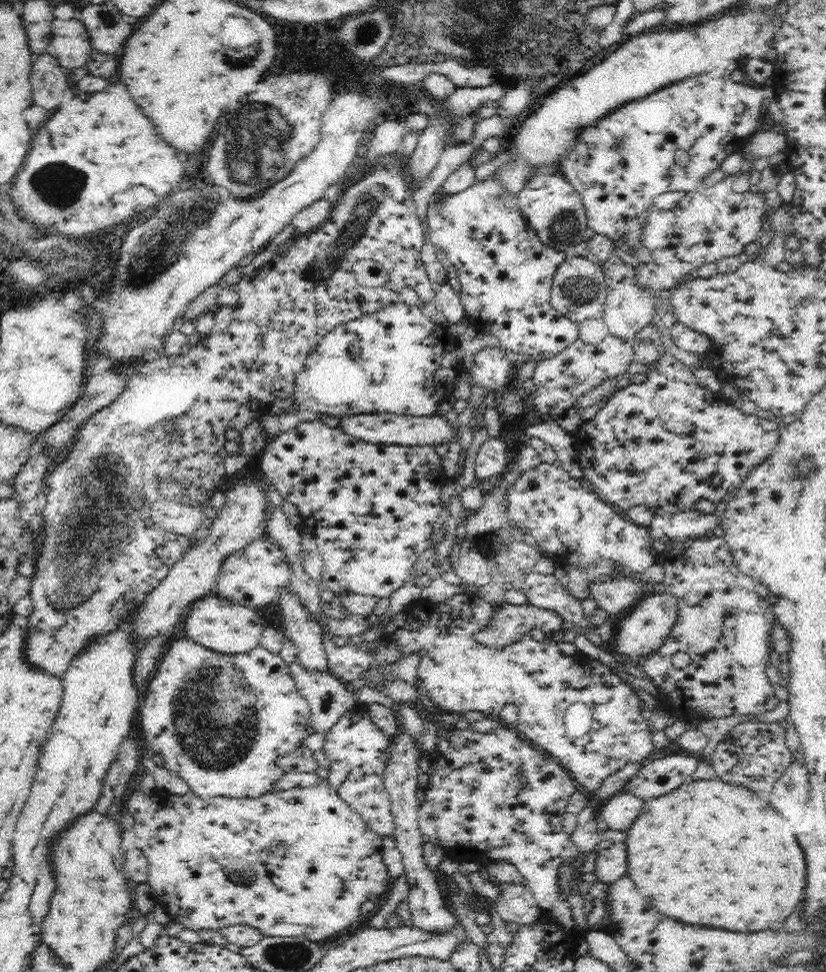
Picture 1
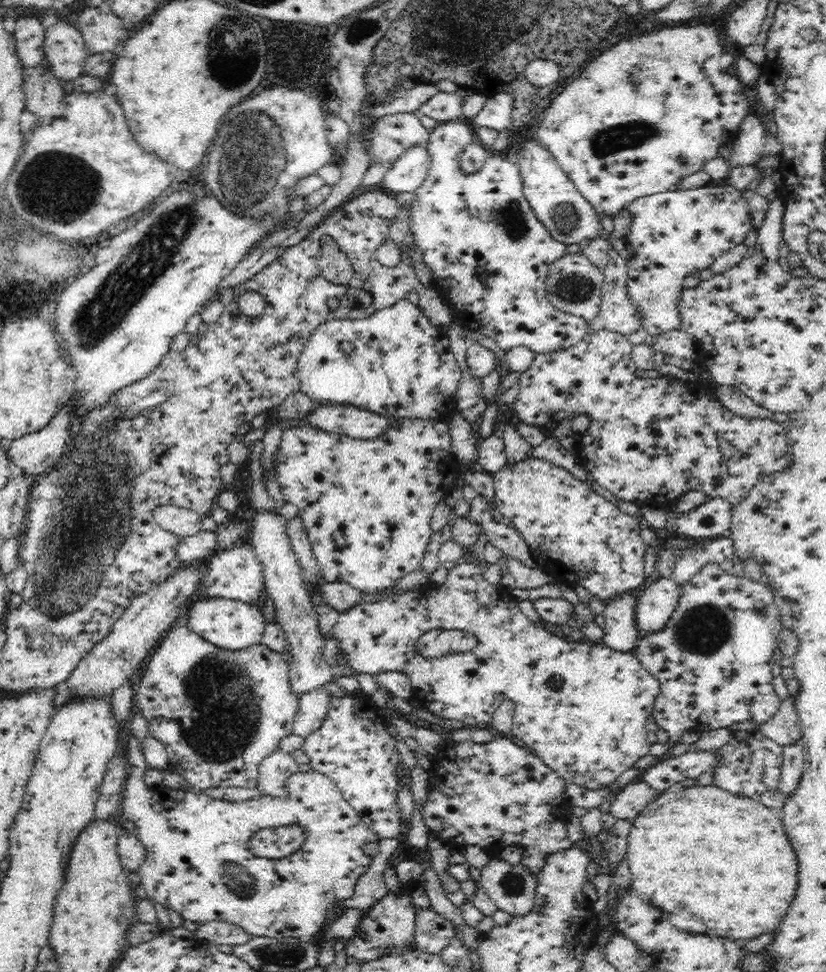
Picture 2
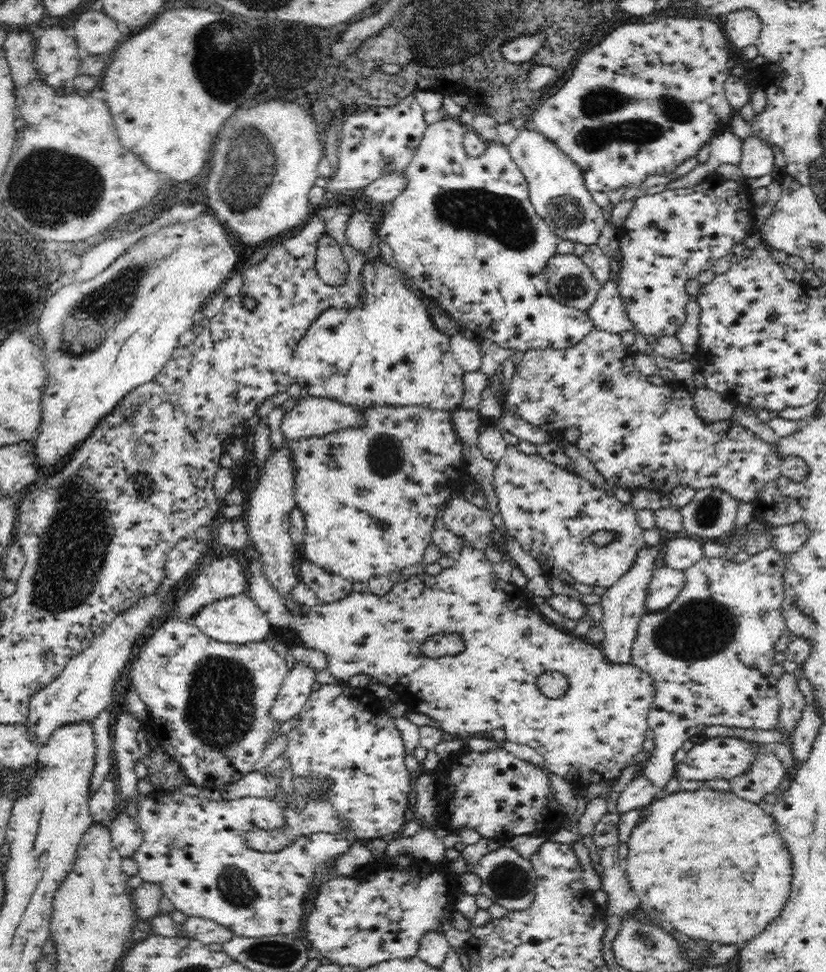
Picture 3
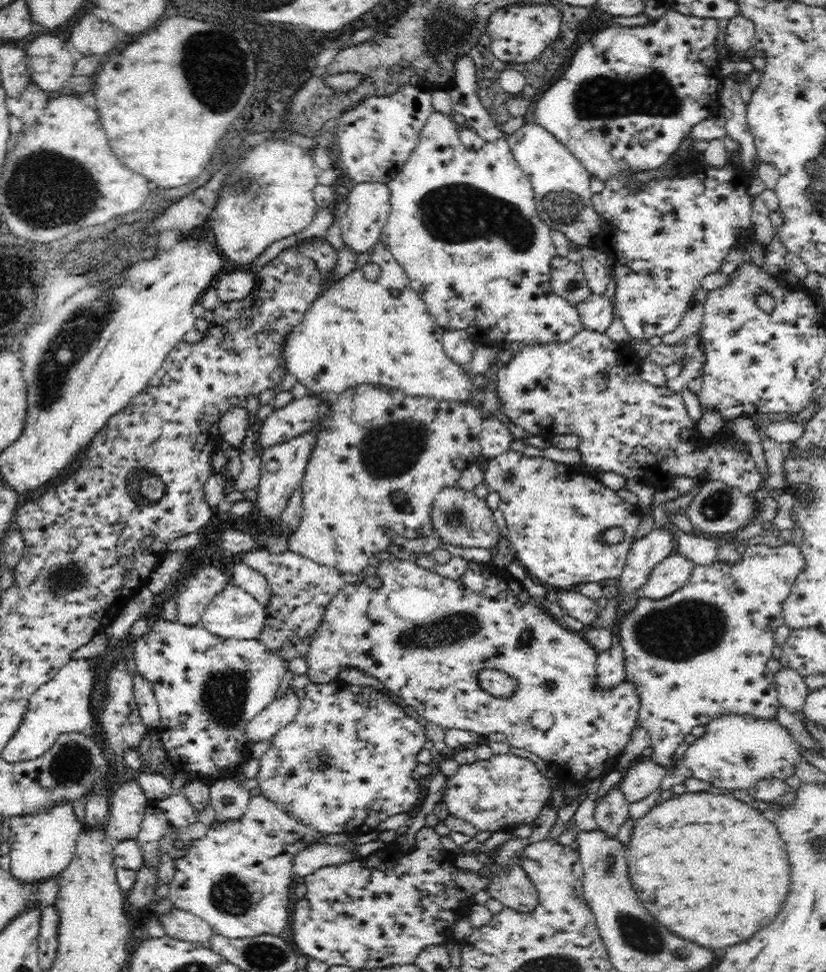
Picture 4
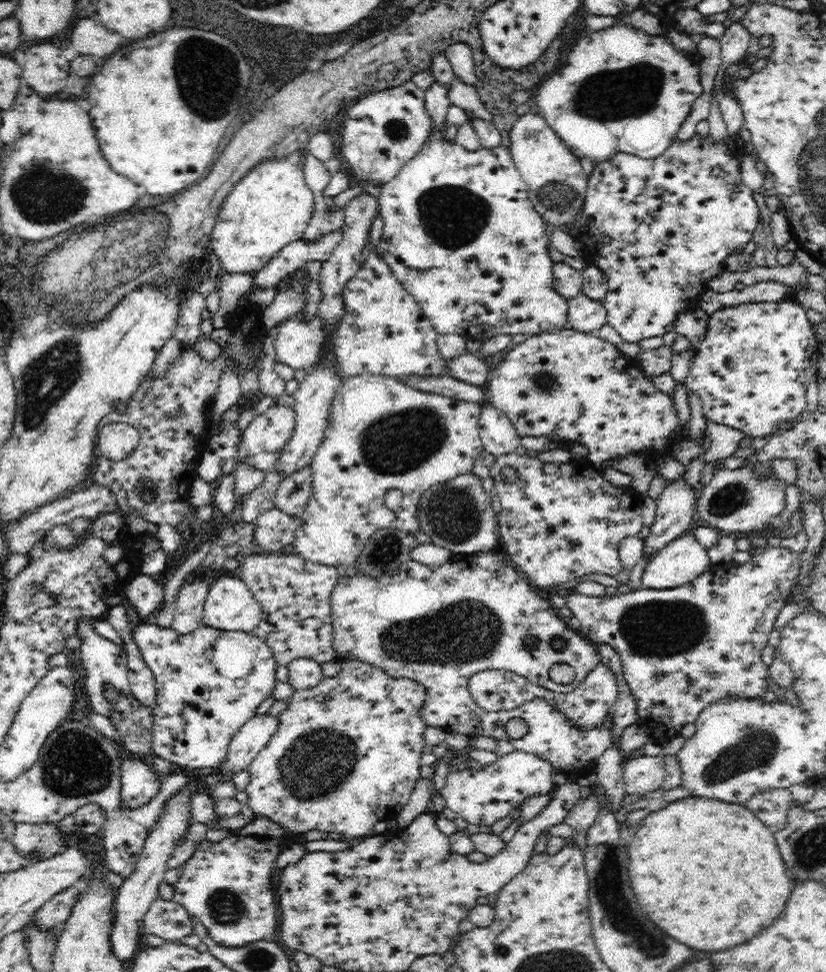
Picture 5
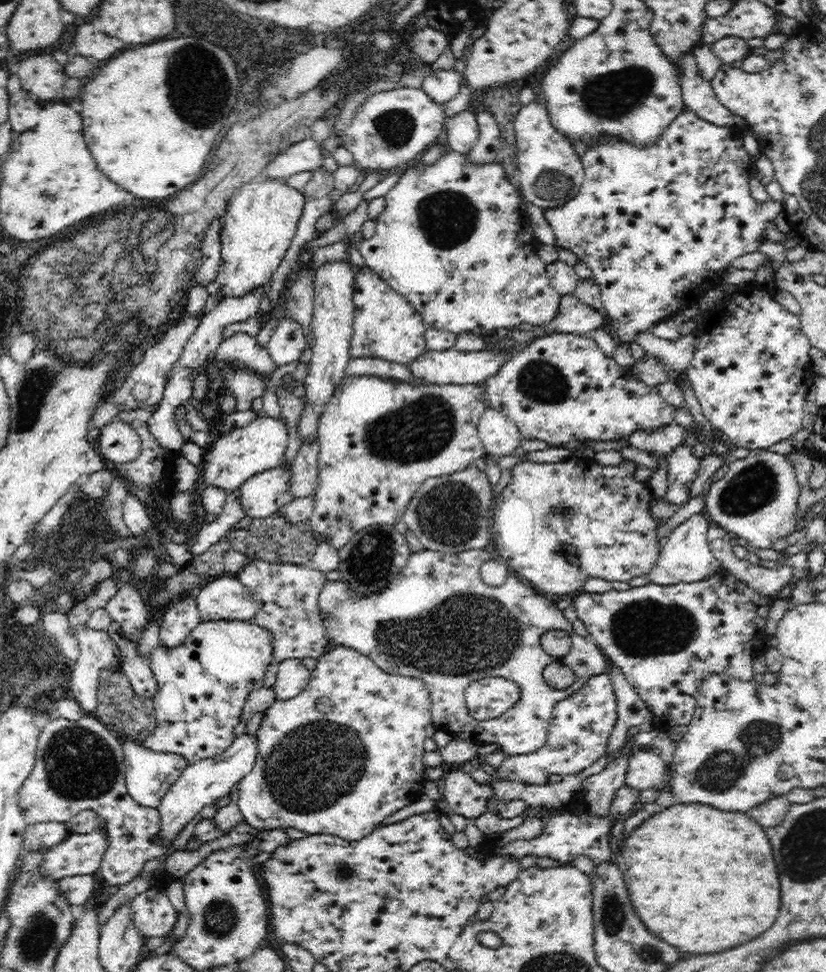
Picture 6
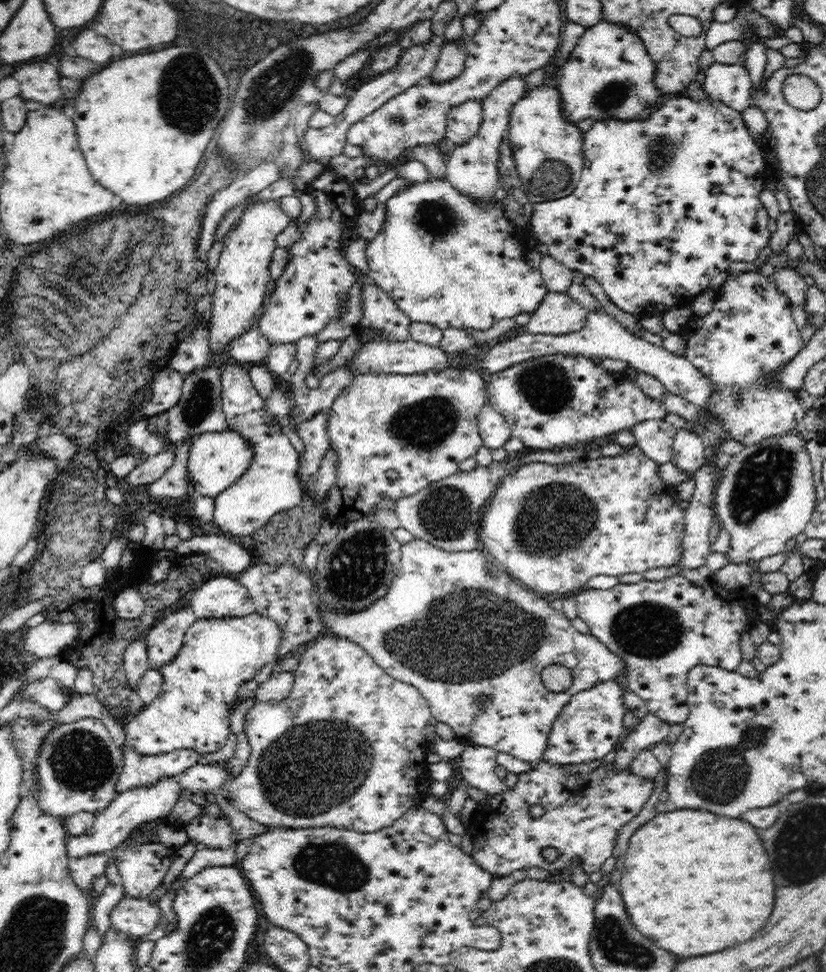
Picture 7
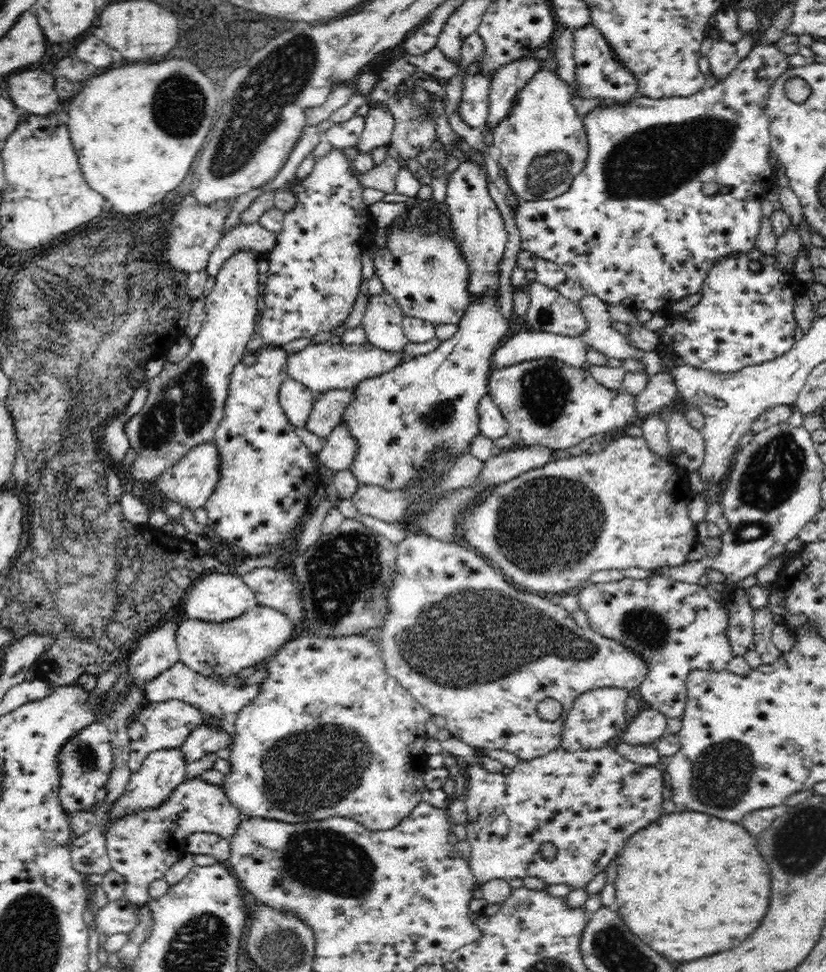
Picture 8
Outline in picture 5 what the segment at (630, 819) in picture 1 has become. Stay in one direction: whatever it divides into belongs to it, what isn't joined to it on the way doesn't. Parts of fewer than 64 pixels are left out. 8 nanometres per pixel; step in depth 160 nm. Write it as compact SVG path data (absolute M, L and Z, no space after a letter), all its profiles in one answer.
M639 753L626 759L623 764L622 778L628 795L644 795L660 788L665 776L663 759L658 755Z

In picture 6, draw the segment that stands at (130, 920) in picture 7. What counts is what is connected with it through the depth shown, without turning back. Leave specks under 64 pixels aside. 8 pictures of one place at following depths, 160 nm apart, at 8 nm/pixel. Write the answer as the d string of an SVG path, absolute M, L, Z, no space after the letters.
M155 886L131 899L136 928L144 937L168 938L175 929L180 912L170 902L167 892Z

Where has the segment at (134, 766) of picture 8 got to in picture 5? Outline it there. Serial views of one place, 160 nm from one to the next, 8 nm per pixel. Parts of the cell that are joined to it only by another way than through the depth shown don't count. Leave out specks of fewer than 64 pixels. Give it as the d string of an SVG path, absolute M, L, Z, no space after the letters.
M138 624L135 627L132 640L152 671L157 690L151 733L155 755L189 772L196 768L219 768L226 760L232 738L257 714L258 706L276 686L278 662L274 652L253 633L225 632L204 625L190 634L180 634L156 624Z

